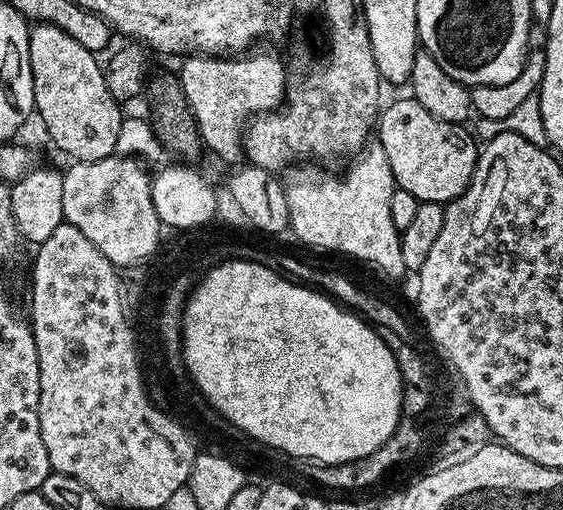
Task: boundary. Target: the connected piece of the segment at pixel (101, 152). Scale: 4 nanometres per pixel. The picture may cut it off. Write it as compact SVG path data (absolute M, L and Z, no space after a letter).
M34 23L29 30L29 49L35 82L33 107L36 115L41 115L45 132L53 139L54 146L66 152L73 162L99 162L114 155L123 111L111 90L107 90L98 57L54 24Z

